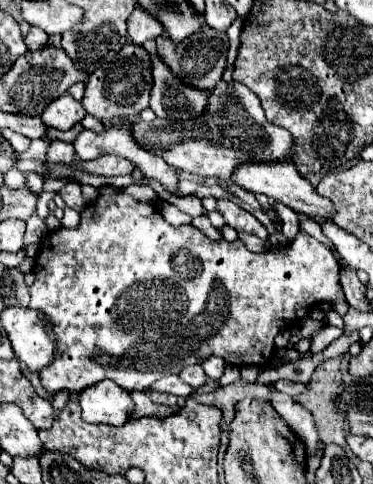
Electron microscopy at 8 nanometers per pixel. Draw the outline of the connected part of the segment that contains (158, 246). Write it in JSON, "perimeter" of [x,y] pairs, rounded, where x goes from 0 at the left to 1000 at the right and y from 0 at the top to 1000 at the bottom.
{"perimeter":[[[319,397],[314,405],[298,405],[298,409],[265,405],[249,421],[239,421],[217,438],[217,459],[201,475],[158,471],[147,479],[126,483],[115,492],[105,525],[94,533],[88,566],[94,566],[94,583],[78,595],[78,603],[83,603],[78,636],[121,649],[121,657],[142,682],[142,702],[147,702],[142,748],[105,769],[115,802],[137,814],[153,814],[169,802],[185,810],[217,810],[223,802],[260,793],[271,785],[287,785],[287,781],[346,810],[394,806],[416,785],[426,785],[448,773],[480,773],[496,756],[544,752],[560,736],[587,736],[619,756],[700,756],[700,752],[710,756],[732,744],[737,694],[759,682],[786,678],[807,657],[818,657],[818,649],[828,645],[828,636],[845,624],[861,628],[861,624],[893,620],[909,649],[930,645],[930,624],[925,624],[925,612],[920,612],[914,587],[909,587],[909,541],[898,537],[898,529],[887,525],[887,517],[871,504],[850,500],[828,483],[802,479],[780,504],[684,525],[673,517],[662,517],[662,508],[646,496],[630,496],[619,504],[609,504],[603,496],[576,500],[576,496],[555,496],[555,488],[544,488],[544,479],[534,479],[523,467],[458,467],[442,459],[442,450],[432,446],[432,438],[416,421],[367,417],[357,405],[330,401],[330,397]]]}

